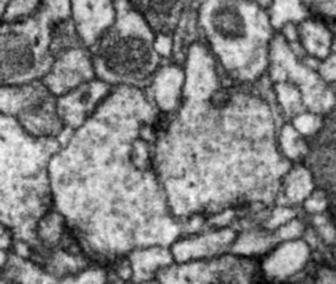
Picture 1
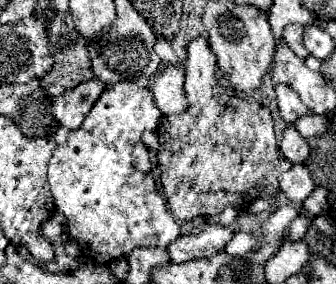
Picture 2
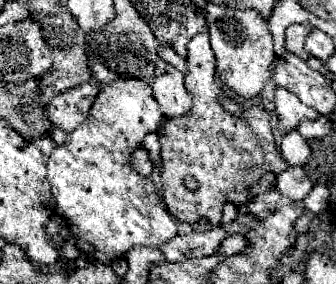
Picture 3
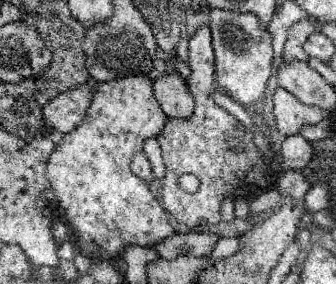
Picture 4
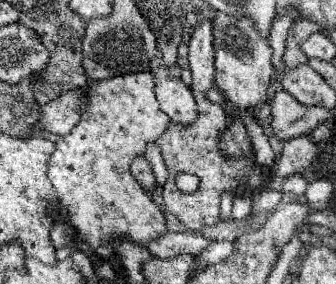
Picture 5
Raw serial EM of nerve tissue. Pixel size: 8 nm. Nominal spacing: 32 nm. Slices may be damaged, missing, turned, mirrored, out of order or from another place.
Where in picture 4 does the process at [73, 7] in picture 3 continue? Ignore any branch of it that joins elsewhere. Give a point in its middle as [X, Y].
[91, 1]

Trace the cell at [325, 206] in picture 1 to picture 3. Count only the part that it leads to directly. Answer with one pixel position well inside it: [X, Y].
[318, 201]

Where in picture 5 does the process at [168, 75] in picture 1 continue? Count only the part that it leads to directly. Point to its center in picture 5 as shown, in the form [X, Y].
[176, 100]

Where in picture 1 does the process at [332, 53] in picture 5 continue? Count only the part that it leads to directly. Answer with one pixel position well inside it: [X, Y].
[317, 40]

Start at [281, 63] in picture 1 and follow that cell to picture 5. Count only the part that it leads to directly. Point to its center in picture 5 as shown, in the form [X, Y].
[304, 85]

